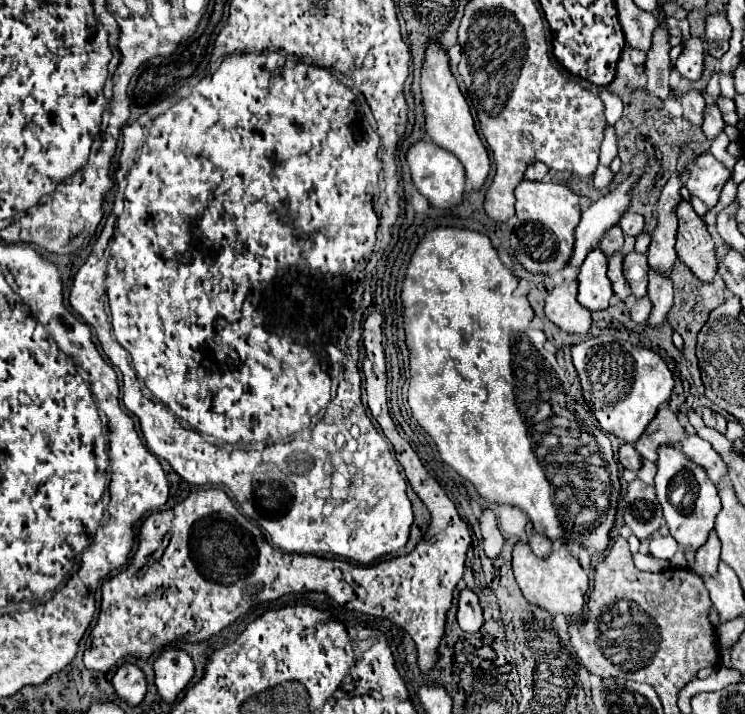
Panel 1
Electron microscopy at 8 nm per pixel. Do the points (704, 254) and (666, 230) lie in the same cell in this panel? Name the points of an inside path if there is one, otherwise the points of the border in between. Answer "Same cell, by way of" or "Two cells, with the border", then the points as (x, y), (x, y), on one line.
Two cells, with the border (677, 257), (675, 249), (679, 226), (677, 207), (683, 199)

